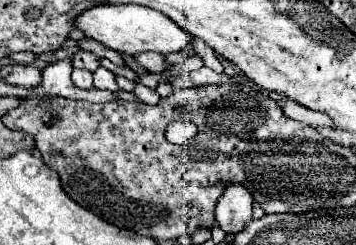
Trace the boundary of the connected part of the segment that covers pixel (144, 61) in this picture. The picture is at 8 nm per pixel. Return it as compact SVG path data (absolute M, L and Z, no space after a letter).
M138 53L134 55L136 63L144 65L150 73L162 73L166 69L166 61L164 61L164 55L160 53Z

